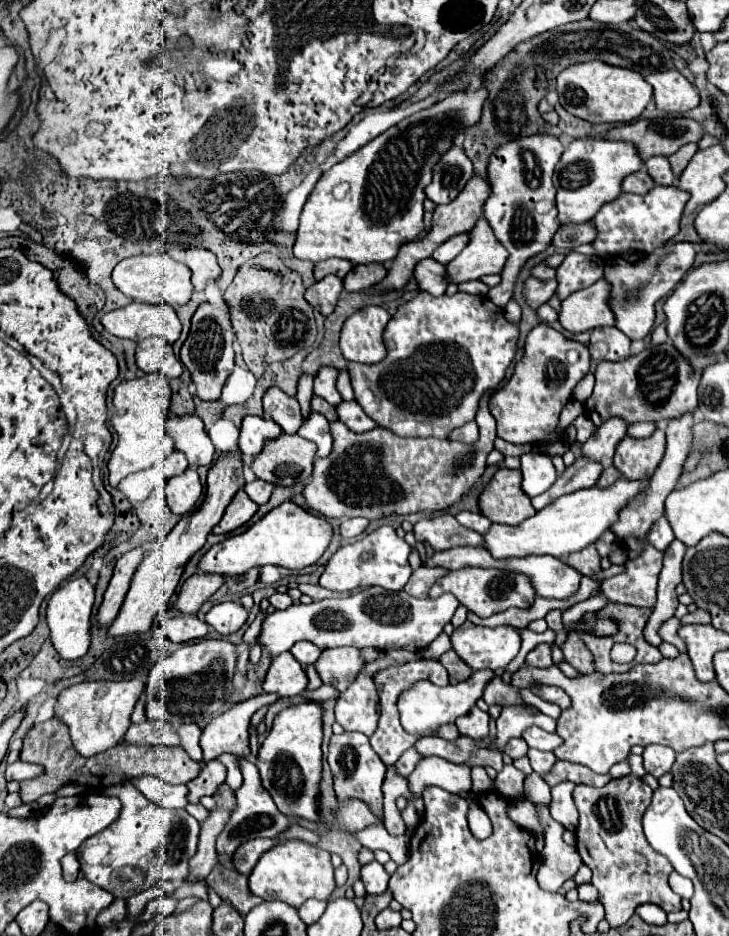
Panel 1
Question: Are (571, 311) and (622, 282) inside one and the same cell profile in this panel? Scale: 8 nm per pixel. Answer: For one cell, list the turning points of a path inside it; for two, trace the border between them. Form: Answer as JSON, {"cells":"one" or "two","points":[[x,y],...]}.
{"cells":"two","points":[[604,278],[607,281],[609,281],[609,283],[612,285],[610,306],[613,310],[613,313],[615,314],[616,326]]}

